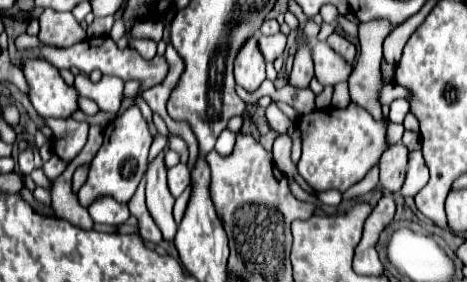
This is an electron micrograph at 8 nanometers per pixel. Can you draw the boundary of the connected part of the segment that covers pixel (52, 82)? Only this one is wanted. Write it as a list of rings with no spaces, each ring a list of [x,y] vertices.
[[[46,59],[24,61],[24,75],[30,85],[30,101],[40,117],[68,119],[78,111],[78,91],[60,77]]]

